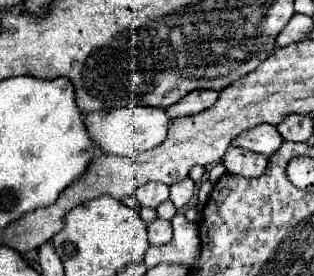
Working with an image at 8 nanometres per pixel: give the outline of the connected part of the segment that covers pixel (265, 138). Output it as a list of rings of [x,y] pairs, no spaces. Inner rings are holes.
[[[256,125],[256,129],[248,129],[240,133],[240,137],[232,141],[232,145],[254,151],[254,153],[262,153],[268,157],[282,145],[282,139],[274,125]]]

